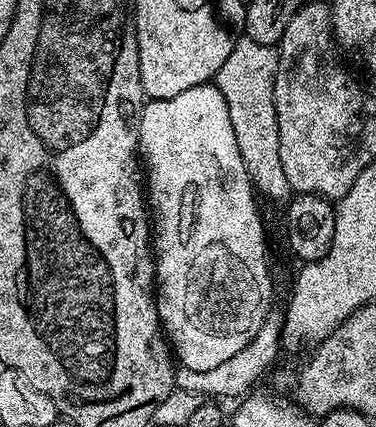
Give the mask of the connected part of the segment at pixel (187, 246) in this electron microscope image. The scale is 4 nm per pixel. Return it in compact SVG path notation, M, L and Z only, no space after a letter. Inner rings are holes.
M205 84L186 88L186 92L178 92L178 96L158 98L149 101L140 114L140 144L142 162L148 165L146 170L146 202L150 207L150 234L154 239L154 261L156 264L156 311L160 317L161 327L170 343L175 361L183 369L194 372L210 372L210 368L218 368L218 364L226 364L230 356L238 356L254 336L258 336L258 328L273 313L272 310L272 270L268 267L268 234L264 231L264 218L256 207L257 191L248 175L246 164L235 140L234 127L226 100L215 84Z

